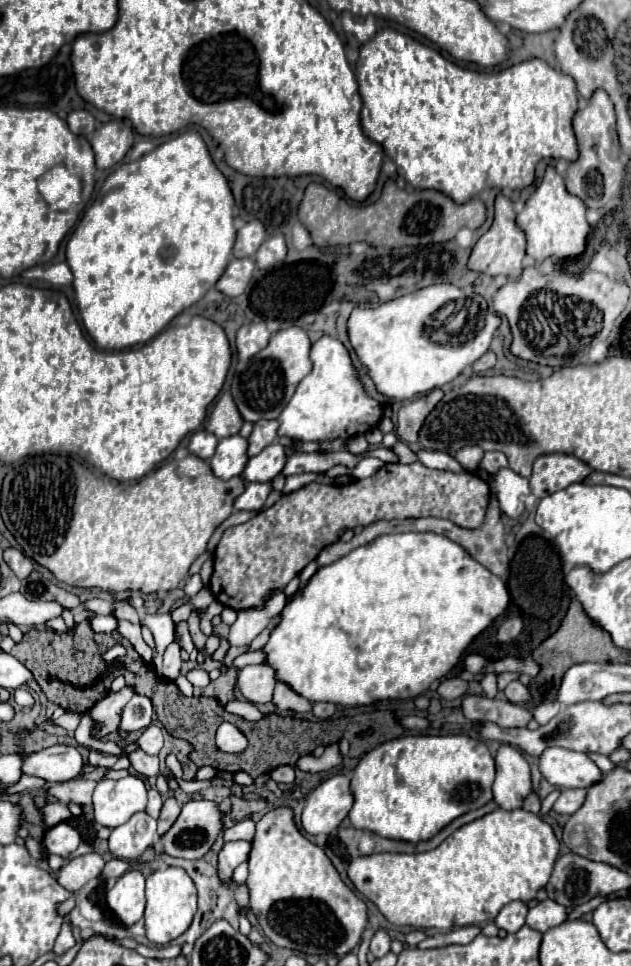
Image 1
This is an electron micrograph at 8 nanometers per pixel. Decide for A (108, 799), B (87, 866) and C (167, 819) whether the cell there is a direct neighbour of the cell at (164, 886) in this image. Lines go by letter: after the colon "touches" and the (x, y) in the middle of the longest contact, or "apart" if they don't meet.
A: apart
B: apart
C: apart

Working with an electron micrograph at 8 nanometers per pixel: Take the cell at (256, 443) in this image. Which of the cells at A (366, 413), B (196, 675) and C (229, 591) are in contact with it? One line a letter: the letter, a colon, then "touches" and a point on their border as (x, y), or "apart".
A: touches (277, 428)
B: apart
C: apart

